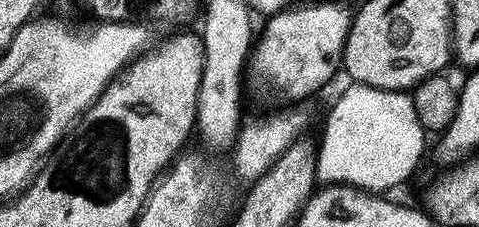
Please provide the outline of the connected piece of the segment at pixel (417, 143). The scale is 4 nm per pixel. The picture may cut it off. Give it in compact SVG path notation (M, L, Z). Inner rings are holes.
M347 85L347 90L334 102L326 127L322 130L322 147L316 150L316 178L322 184L352 186L355 190L382 194L402 183L419 162L424 148L424 128L414 107L414 101L405 91L378 90L371 86Z

